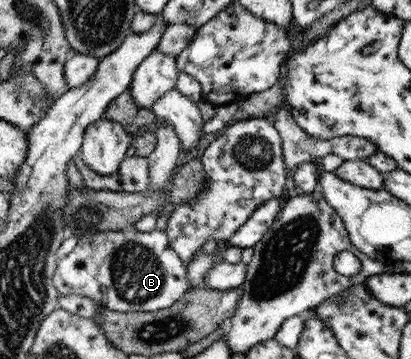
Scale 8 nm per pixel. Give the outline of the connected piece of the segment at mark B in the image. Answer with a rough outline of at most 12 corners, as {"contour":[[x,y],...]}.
{"contour":[[165,230],[101,231],[57,260],[61,295],[155,312],[189,292]]}

